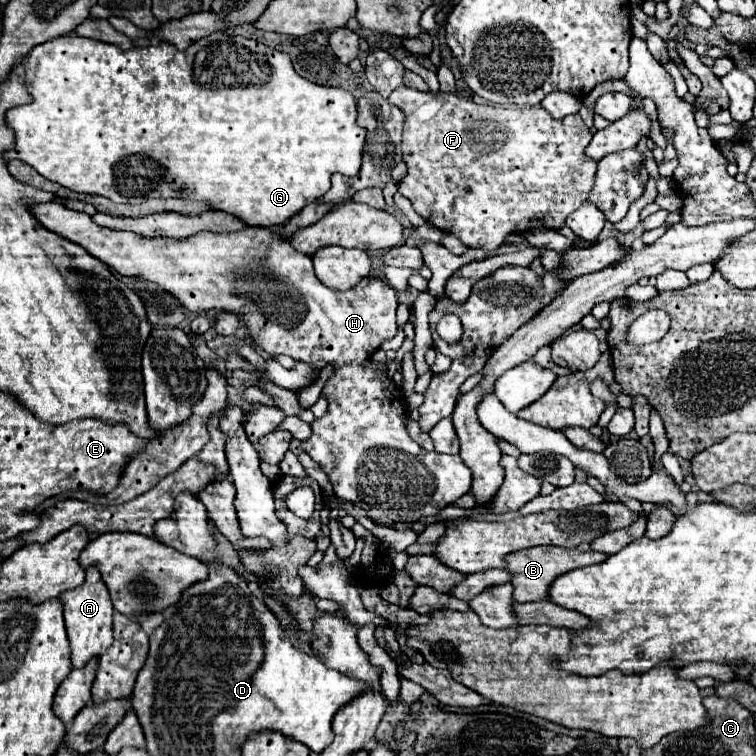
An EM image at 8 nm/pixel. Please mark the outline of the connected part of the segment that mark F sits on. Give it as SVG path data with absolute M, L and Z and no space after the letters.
M398 86L390 98L392 104L396 104L404 114L406 114L406 124L404 124L404 140L402 140L402 158L408 166L408 176L398 184L398 192L402 192L414 206L414 210L426 218L426 222L430 222L432 226L450 232L454 236L458 236L458 240L466 246L466 248L484 248L484 250L496 250L498 246L502 246L502 242L506 240L508 234L522 234L528 230L536 230L536 228L544 228L544 230L560 230L564 226L566 216L572 210L578 210L582 202L588 200L588 194L592 190L592 178L596 174L596 162L584 158L584 148L588 146L588 142L592 140L592 132L588 130L588 126L584 124L584 120L580 118L580 114L572 114L566 116L562 120L554 120L542 106L532 106L532 108L502 108L502 106L480 106L474 104L466 98L458 98L456 94L446 94L446 92L420 92L420 90L412 90L406 86Z

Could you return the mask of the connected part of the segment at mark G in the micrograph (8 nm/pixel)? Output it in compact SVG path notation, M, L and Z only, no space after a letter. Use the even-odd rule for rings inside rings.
M214 32L202 40L190 44L188 50L180 52L170 42L160 42L148 48L132 48L120 50L118 46L80 38L80 36L62 36L50 42L36 46L26 60L26 86L32 94L34 102L24 104L18 108L8 110L6 120L8 126L16 132L16 148L6 152L6 160L22 160L32 166L40 176L58 182L60 186L84 192L84 194L98 194L112 202L124 202L132 196L146 196L146 198L184 198L206 202L212 210L222 210L240 218L248 226L282 226L288 218L298 214L306 204L320 200L330 190L330 176L334 172L342 172L344 176L356 176L362 162L362 148L366 130L356 124L356 100L350 92L342 88L326 88L312 84L298 76L292 68L288 54L272 50L264 44L258 44L248 38L230 36L226 32ZM212 80L238 80L238 86L212 86Z

